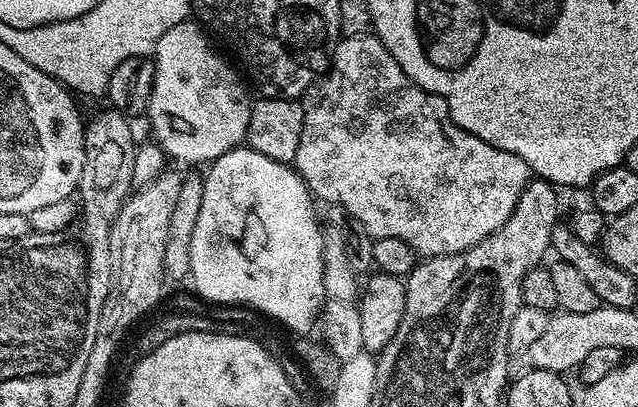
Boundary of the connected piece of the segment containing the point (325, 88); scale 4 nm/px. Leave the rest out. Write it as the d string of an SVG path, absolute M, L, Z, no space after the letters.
M373 33L361 34L355 38L343 37L334 48L329 70L321 81L307 88L300 101L304 112L304 128L300 132L300 148L296 148L292 165L306 181L306 187L310 189L311 195L318 200L323 198L330 206L341 206L349 217L360 220L360 224L371 238L396 236L396 240L404 240L404 244L411 246L414 253L423 259L464 252L480 244L486 236L496 232L508 220L508 216L512 216L520 196L526 190L526 185L532 181L532 172L528 164L520 160L520 156L504 152L500 148L492 148L492 144L484 144L484 140L472 136L472 132L464 132L464 128L460 128L460 124L452 120L448 104L443 98L415 84L406 75L404 68L396 64L388 47Z

